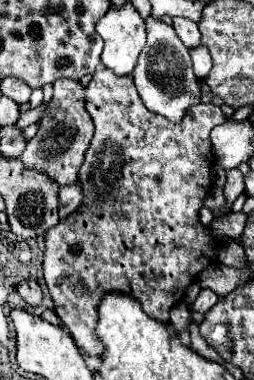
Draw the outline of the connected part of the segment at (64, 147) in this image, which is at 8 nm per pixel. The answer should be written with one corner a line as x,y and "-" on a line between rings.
63,79
55,81
53,87
55,93
53,99
49,101
45,115
41,117
41,127
37,135
27,143
19,159
23,161
25,167
49,173
49,177
53,177
59,185
73,185
79,181
79,165
83,165
83,157
91,143
95,127
91,123
91,115
85,109
83,101
85,87
81,85
81,81

